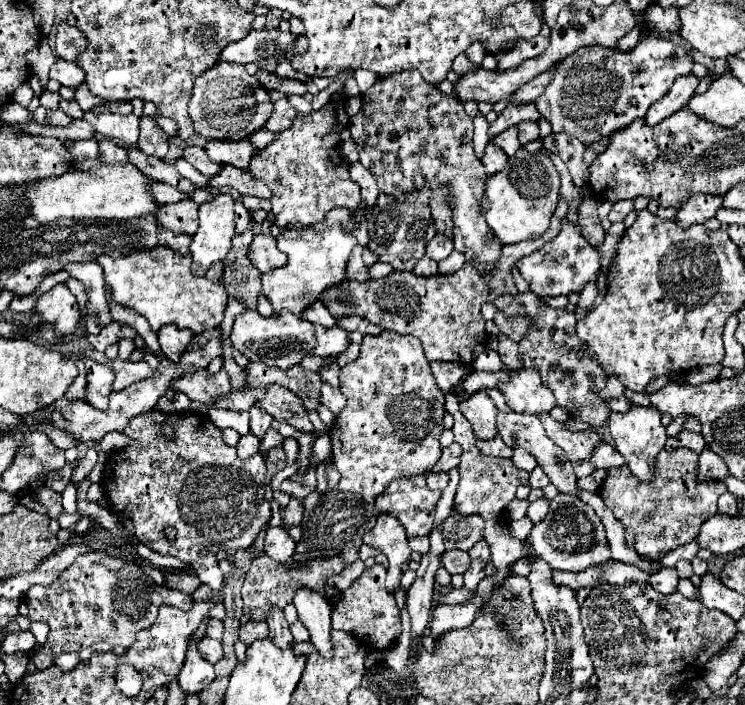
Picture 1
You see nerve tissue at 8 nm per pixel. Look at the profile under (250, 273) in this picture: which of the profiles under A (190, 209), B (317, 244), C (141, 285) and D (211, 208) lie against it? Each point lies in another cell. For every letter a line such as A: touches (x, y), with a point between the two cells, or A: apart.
A: apart
B: touches (261, 282)
C: touches (222, 280)
D: touches (230, 248)

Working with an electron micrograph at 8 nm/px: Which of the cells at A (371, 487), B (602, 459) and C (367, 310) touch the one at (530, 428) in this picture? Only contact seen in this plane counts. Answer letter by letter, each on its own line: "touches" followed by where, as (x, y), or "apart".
A: apart
B: apart
C: apart

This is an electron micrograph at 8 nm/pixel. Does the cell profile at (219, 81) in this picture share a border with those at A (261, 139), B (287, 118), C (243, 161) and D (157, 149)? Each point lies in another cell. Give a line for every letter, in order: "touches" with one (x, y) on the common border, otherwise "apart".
A: touches (253, 133)
B: touches (269, 116)
C: touches (226, 140)
D: apart

